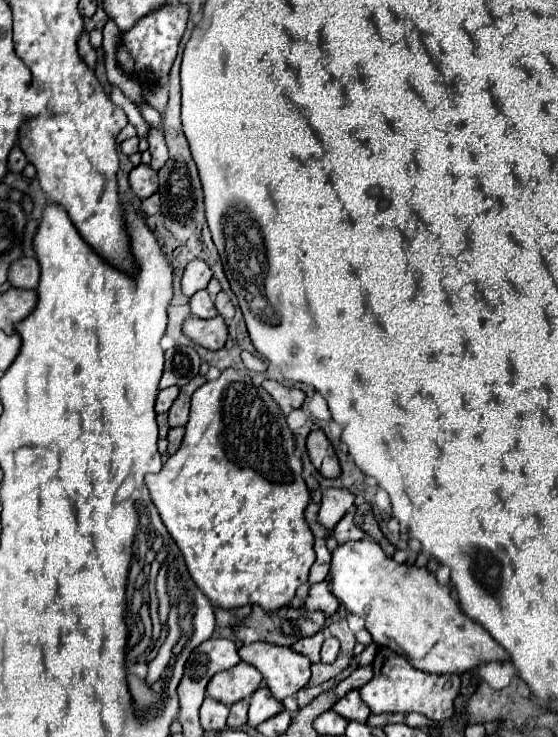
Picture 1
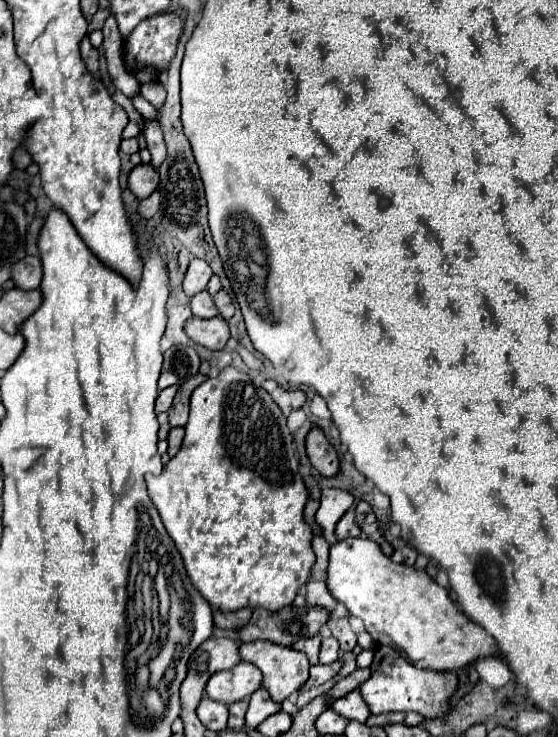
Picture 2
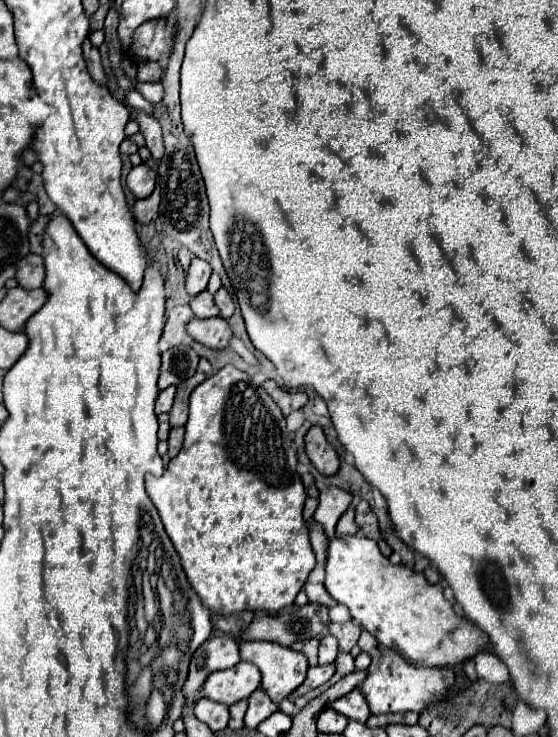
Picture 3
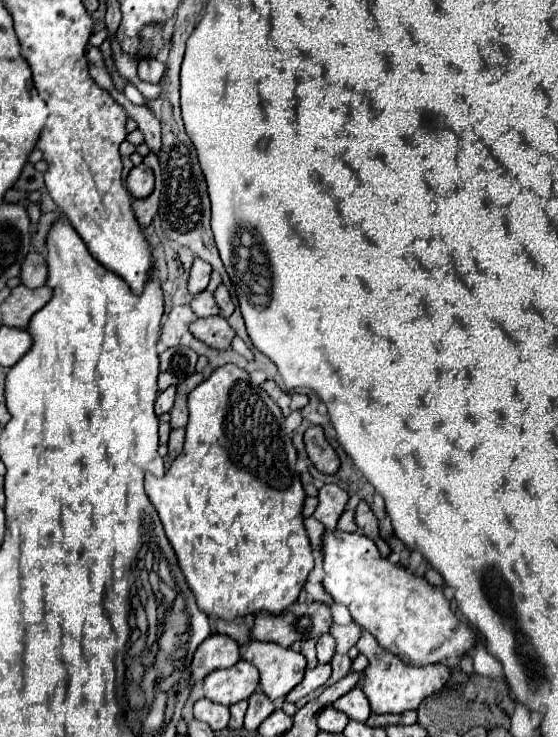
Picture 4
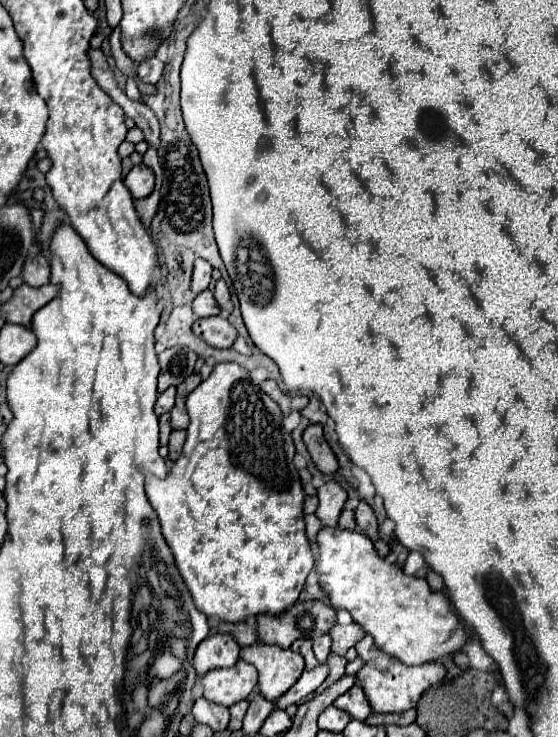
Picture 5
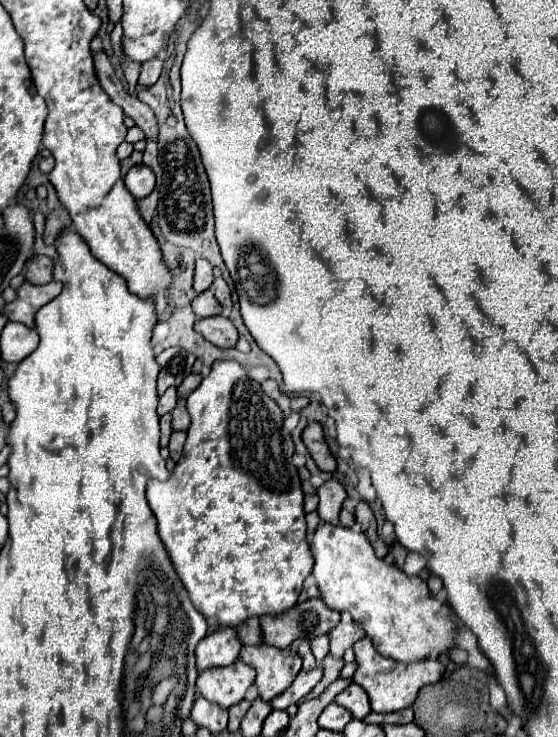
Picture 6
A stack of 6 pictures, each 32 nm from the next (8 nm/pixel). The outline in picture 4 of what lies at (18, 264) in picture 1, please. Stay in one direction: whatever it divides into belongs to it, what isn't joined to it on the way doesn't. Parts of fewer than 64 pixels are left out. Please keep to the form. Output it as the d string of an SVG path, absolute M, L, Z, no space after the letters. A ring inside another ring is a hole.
M30 252L24 258L24 264L20 266L22 284L26 288L40 288L40 286L46 284L46 278L48 278L48 266L46 266L44 256L40 256L36 252Z

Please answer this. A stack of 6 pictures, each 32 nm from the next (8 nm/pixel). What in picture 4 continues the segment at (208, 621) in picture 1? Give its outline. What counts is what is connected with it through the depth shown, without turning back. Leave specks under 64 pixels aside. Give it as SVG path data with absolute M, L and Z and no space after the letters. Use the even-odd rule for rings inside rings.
M172 572L176 582L178 582L178 588L182 592L182 596L186 598L186 612L192 616L192 640L188 642L188 650L196 650L198 644L204 642L204 638L210 636L210 624L208 624L208 614L202 612L196 604L196 598L192 594L192 590L188 588L182 572Z

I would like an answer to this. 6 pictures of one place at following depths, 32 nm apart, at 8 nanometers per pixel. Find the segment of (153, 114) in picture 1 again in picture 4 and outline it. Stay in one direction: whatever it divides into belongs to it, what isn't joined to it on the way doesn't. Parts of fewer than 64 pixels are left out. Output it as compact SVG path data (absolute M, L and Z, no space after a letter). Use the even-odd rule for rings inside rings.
M128 81L126 84L126 88L124 88L124 96L132 102L132 104L136 104L136 106L148 106L146 104L146 98L136 90L136 86L134 84L130 84Z

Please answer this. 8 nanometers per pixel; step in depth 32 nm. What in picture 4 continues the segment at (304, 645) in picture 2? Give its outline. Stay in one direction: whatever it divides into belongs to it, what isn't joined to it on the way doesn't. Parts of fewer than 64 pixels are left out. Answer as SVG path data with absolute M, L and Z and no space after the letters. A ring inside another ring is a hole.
M304 640L304 642L300 642L298 650L306 656L306 660L308 660L308 668L318 666L318 660L316 660L316 640Z

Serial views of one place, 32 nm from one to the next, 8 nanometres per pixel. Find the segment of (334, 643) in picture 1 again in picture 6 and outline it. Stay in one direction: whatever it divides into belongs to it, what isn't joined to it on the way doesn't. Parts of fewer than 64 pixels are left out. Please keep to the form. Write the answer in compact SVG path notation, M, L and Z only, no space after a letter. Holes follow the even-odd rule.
M320 636L320 638L312 640L312 652L314 652L314 656L316 656L318 662L322 662L326 658L328 648L330 648L330 638L328 636Z

